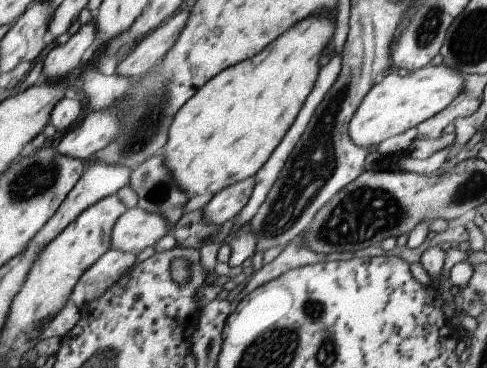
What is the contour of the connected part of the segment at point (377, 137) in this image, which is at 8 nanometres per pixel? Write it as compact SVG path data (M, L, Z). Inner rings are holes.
M440 63L425 65L404 76L397 73L379 78L367 91L357 110L348 120L347 132L351 144L368 148L375 146L389 136L395 136L407 128L413 128L425 119L443 110L464 88L462 72Z

